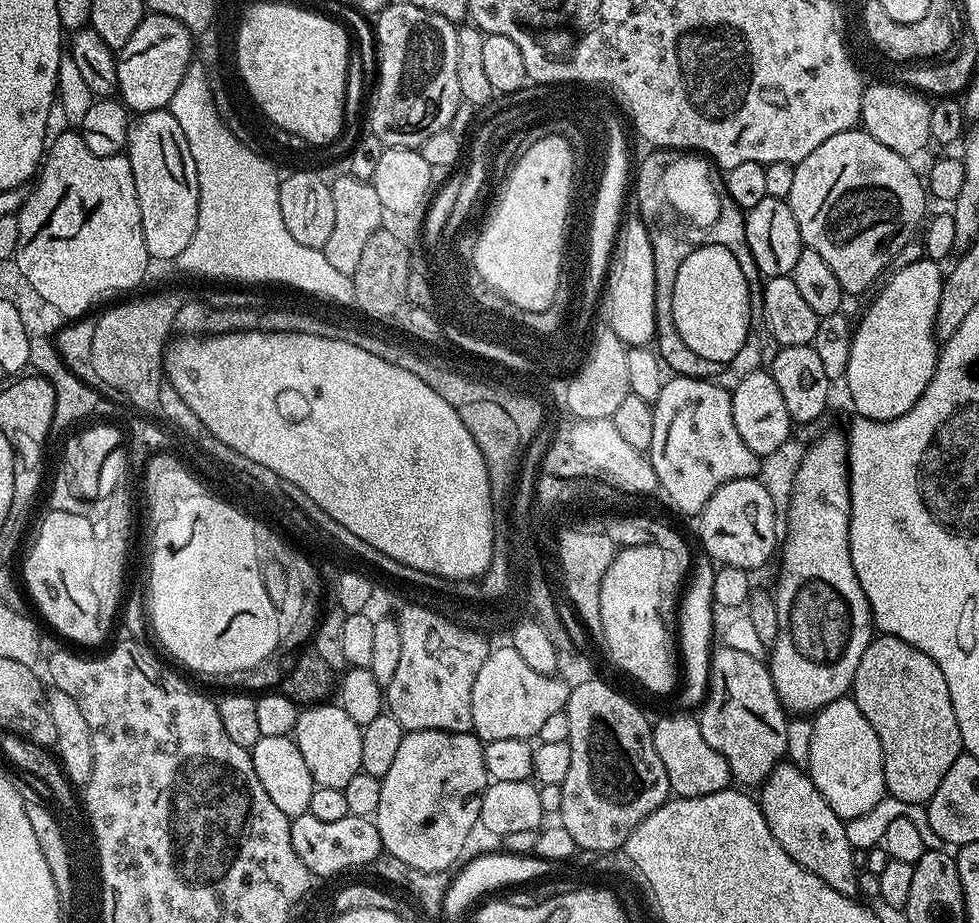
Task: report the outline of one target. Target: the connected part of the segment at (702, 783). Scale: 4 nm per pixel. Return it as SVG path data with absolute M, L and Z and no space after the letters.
M678 715L682 716L664 716L660 721L656 720L652 724L654 747L658 750L659 757L662 758L663 769L666 770L669 778L671 791L677 797L685 796L686 798L718 794L723 788L727 788L733 783L732 771L730 766L726 766L726 758L722 758L722 754L718 754L718 750L714 750L714 746L710 746L710 742L706 742L706 738L702 738L700 722L695 715Z

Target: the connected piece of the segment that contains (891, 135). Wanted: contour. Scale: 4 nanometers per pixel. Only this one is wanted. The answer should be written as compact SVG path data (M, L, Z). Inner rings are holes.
M903 83L871 84L864 89L860 107L860 124L882 146L890 146L899 156L916 158L916 155L930 144L930 110L932 104L927 95L921 94Z

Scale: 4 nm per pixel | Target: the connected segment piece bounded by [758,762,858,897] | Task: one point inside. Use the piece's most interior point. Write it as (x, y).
(798, 816)

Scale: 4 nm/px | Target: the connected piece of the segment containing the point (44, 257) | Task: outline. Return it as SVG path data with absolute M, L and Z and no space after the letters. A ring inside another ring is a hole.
M68 130L56 141L53 139L47 145L46 155L42 161L42 167L38 172L38 179L35 181L36 189L33 187L28 193L28 200L20 208L18 213L18 250L14 257L18 270L22 272L26 282L42 294L46 302L50 302L55 309L60 310L64 318L80 318L85 315L87 308L95 300L103 298L107 292L124 292L127 288L136 288L140 283L145 283L146 264L149 254L146 250L146 238L142 238L142 214L138 210L138 194L134 190L134 174L130 170L130 162L127 155L119 156L95 156L87 146L84 145L84 137L79 131Z

